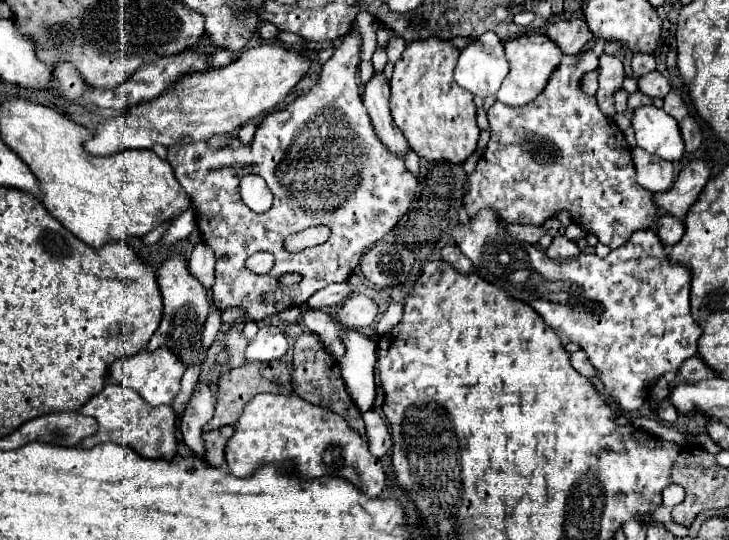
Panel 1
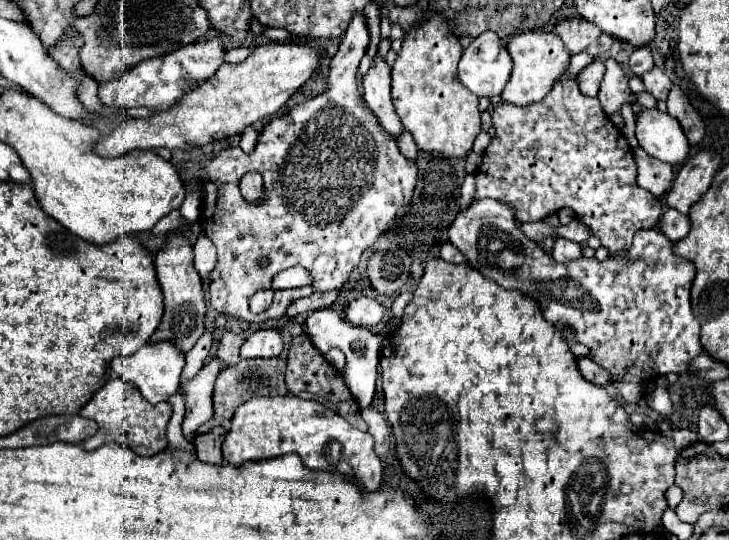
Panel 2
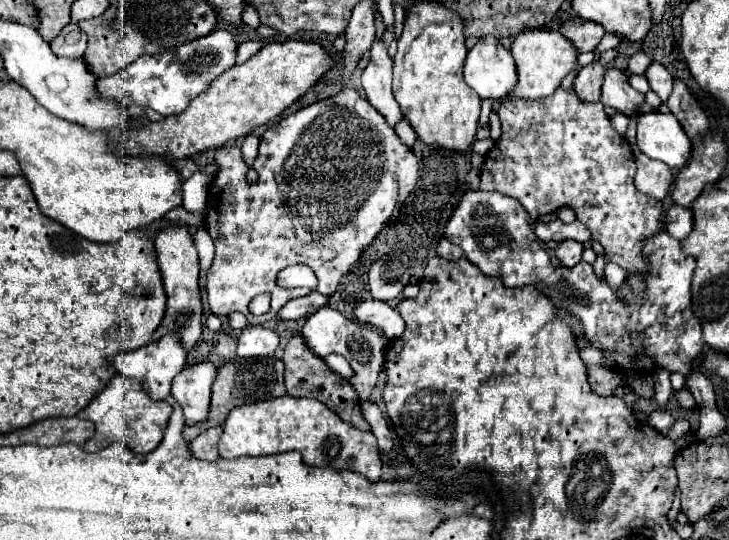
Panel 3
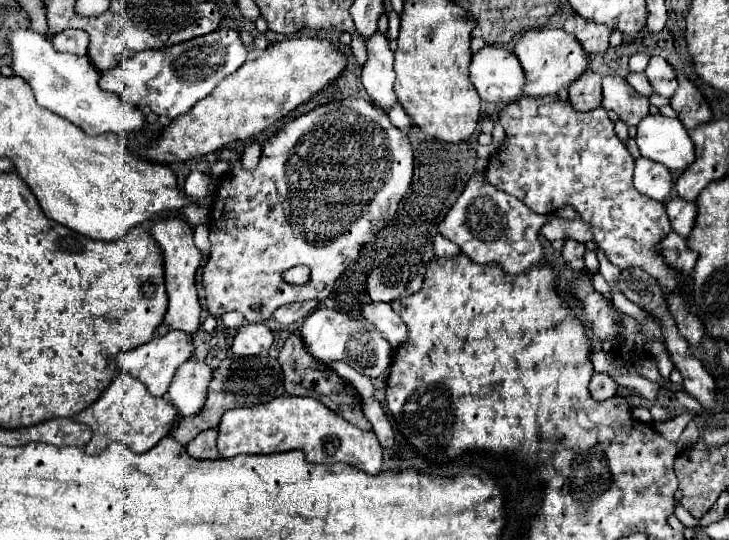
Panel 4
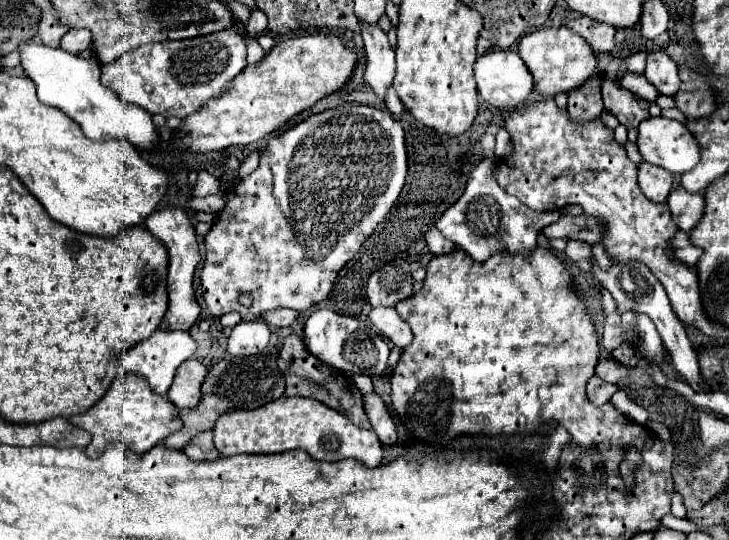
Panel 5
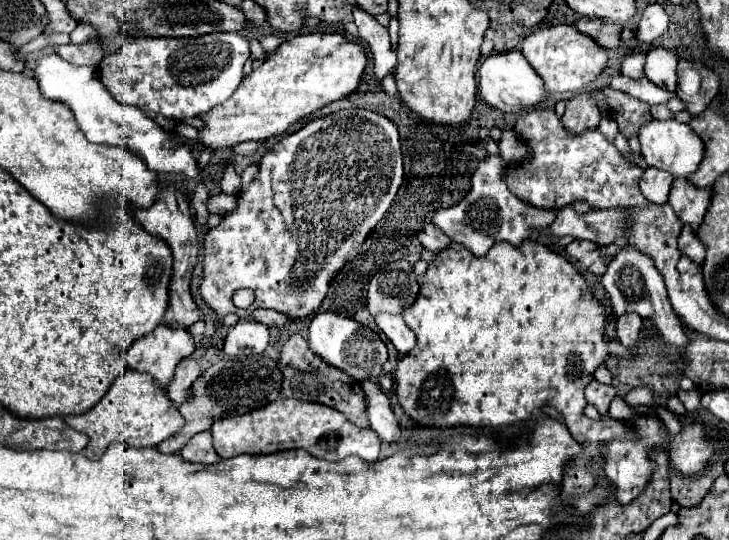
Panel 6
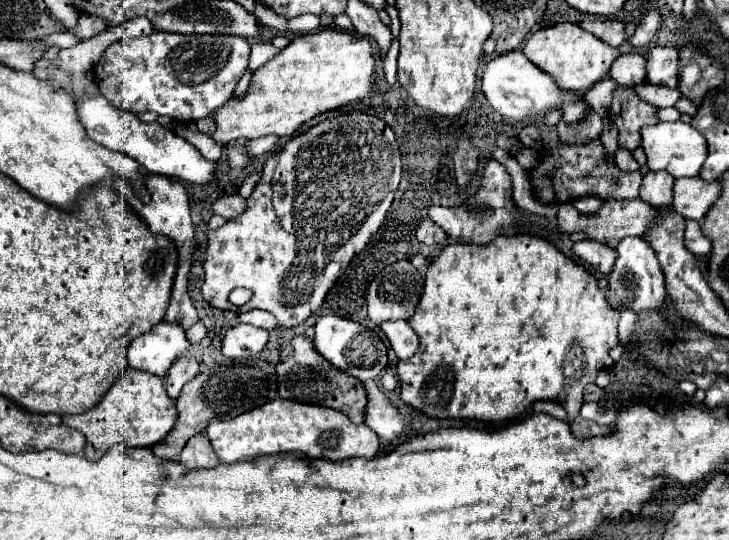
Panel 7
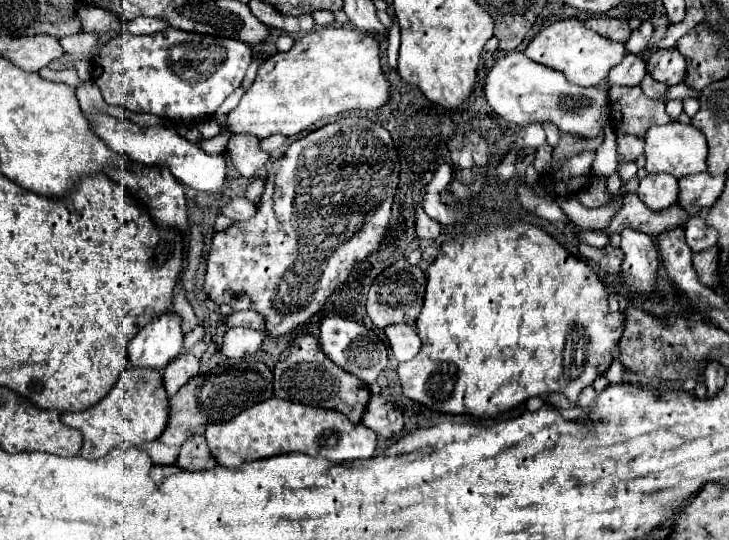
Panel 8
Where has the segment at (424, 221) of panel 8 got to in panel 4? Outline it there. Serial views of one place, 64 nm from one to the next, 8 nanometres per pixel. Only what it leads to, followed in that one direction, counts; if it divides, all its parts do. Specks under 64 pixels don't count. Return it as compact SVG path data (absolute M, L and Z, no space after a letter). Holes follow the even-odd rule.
M436 234L436 236L432 238L432 248L434 248L434 254L436 254L436 256L446 256L446 258L456 256L456 254L460 252L460 248L458 248L456 244L448 242L448 240L446 240L444 236L440 236L440 234Z

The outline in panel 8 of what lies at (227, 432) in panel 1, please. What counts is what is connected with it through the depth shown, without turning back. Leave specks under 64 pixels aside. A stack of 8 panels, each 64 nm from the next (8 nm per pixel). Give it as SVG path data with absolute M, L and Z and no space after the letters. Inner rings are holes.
M192 436L184 442L184 448L180 448L180 456L176 466L184 470L212 470L216 468L216 460L210 454L210 448L204 440L204 436Z

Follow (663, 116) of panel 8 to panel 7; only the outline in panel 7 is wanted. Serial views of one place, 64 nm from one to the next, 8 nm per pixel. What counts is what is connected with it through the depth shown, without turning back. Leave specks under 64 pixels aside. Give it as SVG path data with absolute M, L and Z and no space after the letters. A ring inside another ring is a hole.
M618 86L612 92L610 120L618 126L618 144L626 150L640 146L640 130L646 124L658 124L658 108L642 100L634 88Z

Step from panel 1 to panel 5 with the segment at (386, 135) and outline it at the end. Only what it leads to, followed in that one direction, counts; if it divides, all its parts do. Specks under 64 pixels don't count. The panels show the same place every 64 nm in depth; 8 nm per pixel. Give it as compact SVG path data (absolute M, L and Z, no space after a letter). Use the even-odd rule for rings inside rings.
M358 20L362 42L368 56L368 66L364 72L366 84L374 88L376 96L384 100L386 88L392 84L394 68L396 68L396 54L388 44L386 32L378 24L364 24Z

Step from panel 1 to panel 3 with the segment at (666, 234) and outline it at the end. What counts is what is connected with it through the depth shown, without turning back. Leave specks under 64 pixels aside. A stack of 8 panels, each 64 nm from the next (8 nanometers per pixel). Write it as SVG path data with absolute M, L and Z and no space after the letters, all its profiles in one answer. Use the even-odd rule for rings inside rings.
M672 204L666 210L664 222L666 222L666 232L670 232L678 240L684 240L692 230L692 210Z

